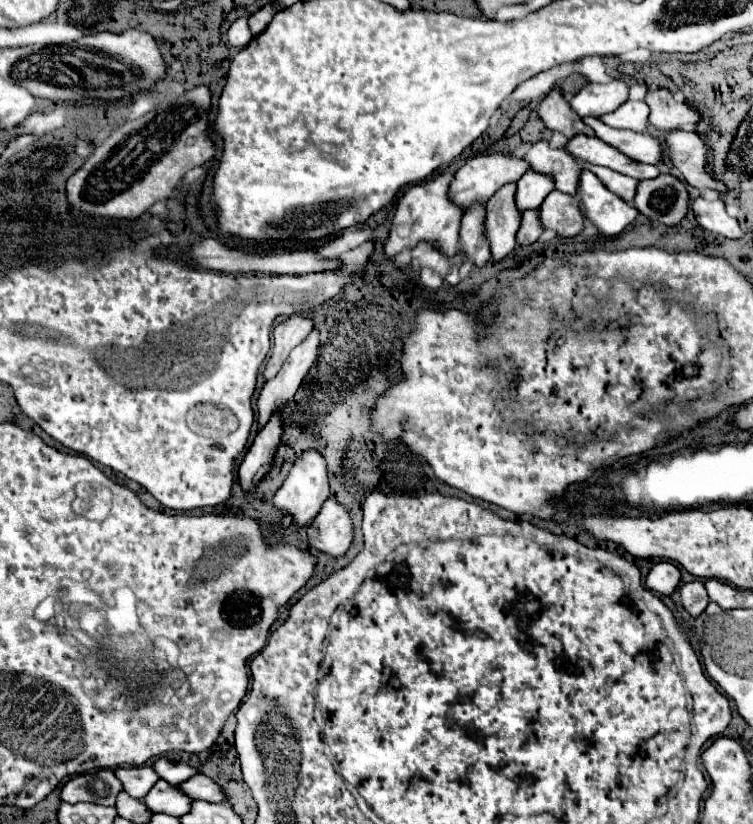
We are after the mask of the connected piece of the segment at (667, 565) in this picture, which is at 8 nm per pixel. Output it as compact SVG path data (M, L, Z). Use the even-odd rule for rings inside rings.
M655 562L645 578L645 586L649 590L661 592L661 594L671 594L679 586L679 568L671 562Z

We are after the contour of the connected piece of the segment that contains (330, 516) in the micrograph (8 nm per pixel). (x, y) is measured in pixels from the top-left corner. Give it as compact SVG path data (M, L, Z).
M327 500L313 524L307 528L309 546L333 558L339 558L349 550L351 538L353 524L349 520L349 514L335 500Z

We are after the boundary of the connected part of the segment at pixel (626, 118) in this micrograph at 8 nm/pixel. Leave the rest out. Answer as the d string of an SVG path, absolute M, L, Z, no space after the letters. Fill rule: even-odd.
M627 100L615 112L609 112L599 120L611 128L627 128L633 132L643 132L647 124L647 116L649 116L649 108L645 102Z

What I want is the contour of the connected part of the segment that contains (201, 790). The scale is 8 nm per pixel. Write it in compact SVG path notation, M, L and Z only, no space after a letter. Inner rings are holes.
M195 774L195 776L191 776L189 780L181 782L179 790L181 790L185 796L189 796L191 800L225 802L223 790L221 790L213 780L209 780L209 778L203 776L203 774Z

